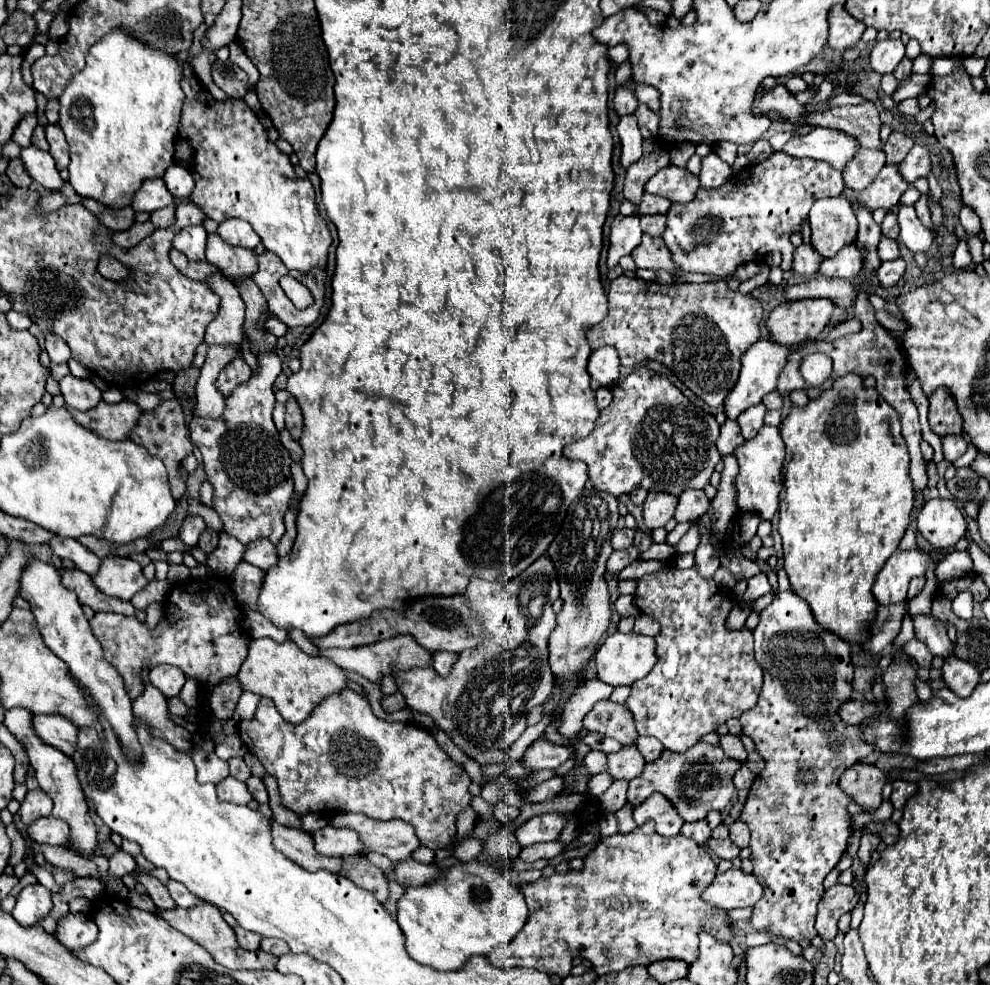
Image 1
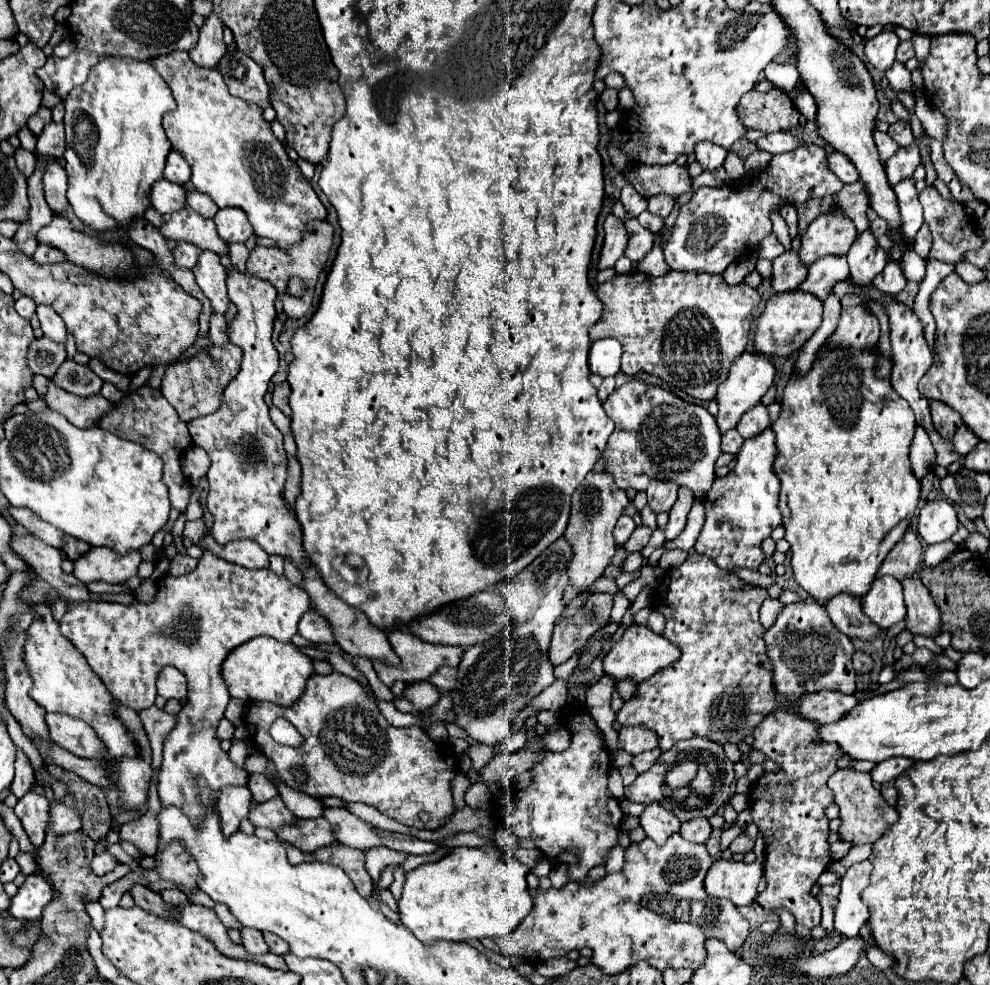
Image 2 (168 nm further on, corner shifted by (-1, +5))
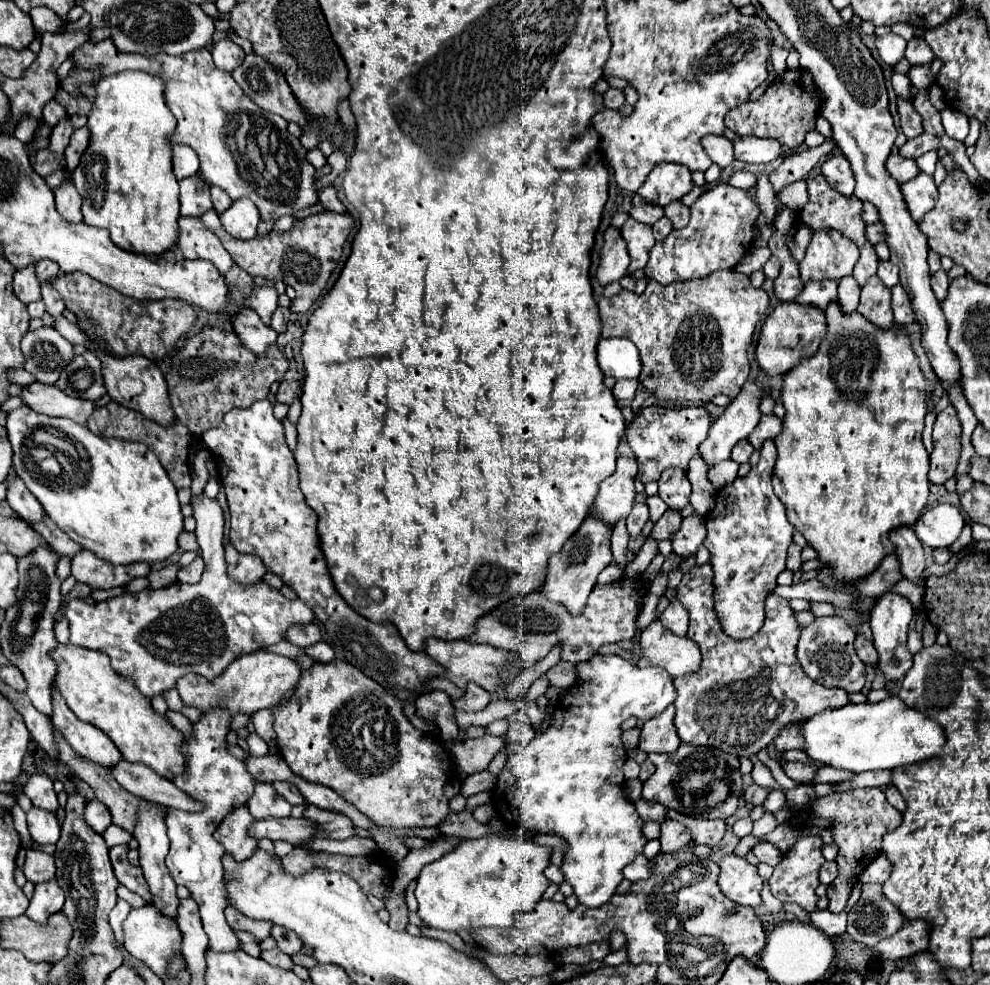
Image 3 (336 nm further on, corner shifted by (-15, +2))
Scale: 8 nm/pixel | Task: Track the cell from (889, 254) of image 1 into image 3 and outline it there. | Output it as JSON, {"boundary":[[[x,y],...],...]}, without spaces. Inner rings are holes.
{"boundary":[[[939,269],[937,273],[931,275],[931,287],[933,287],[935,297],[939,301],[943,301],[945,295],[947,295],[947,289],[949,289],[949,277],[947,277],[947,273],[943,269]]]}

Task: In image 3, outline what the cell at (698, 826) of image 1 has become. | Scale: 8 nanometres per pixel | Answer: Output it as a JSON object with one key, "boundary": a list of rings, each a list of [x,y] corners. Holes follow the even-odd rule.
{"boundary":[[[671,808],[667,809],[666,819],[681,821],[691,831],[691,837],[697,845],[715,847],[725,835],[725,821],[721,821],[721,819],[715,819],[715,821],[711,821],[711,819],[691,819],[691,817]]]}

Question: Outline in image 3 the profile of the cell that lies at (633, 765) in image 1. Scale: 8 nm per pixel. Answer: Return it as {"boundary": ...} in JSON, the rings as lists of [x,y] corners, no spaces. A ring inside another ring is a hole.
{"boundary":[[[667,707],[661,715],[655,719],[645,721],[641,729],[641,739],[639,739],[639,749],[645,753],[673,753],[679,747],[679,737],[673,725],[673,715],[675,707]]]}

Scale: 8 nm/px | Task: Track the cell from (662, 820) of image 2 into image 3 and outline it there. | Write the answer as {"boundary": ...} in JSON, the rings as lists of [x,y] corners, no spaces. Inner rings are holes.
{"boundary":[[[663,821],[661,823],[661,851],[663,853],[675,853],[681,847],[685,847],[691,841],[691,835],[687,833],[685,825],[679,821]]]}

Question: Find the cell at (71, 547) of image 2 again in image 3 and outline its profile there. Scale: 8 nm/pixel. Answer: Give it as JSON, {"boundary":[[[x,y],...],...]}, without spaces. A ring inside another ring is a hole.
{"boundary":[[[45,517],[45,523],[35,525],[33,527],[39,535],[45,537],[45,541],[53,547],[53,551],[57,551],[59,557],[75,557],[83,547],[75,541],[71,541],[71,537],[63,531],[59,531],[59,527],[55,527],[55,523],[51,523],[49,517]]]}

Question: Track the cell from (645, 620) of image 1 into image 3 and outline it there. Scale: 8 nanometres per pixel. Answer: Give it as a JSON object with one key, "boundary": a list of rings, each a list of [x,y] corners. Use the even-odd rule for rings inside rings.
{"boundary":[[[671,601],[671,605],[663,611],[663,615],[659,617],[659,621],[663,623],[663,627],[671,629],[675,635],[683,637],[687,633],[687,625],[689,625],[689,615],[687,611],[681,607],[679,601]]]}

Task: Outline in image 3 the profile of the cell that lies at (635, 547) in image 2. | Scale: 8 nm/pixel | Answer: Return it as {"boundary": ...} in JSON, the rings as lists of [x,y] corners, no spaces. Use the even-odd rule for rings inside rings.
{"boundary":[[[667,509],[665,515],[655,523],[653,531],[651,531],[651,537],[655,541],[665,541],[665,539],[671,539],[675,535],[675,531],[679,529],[679,523],[681,523],[681,517],[677,511],[671,511]]]}

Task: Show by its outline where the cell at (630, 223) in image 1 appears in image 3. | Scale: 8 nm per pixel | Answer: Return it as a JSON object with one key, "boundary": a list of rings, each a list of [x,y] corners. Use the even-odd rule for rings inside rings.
{"boundary":[[[609,227],[605,231],[605,245],[601,251],[601,265],[597,271],[597,279],[601,285],[607,285],[611,281],[619,281],[627,269],[629,269],[631,257],[627,251],[627,243],[621,237],[621,231],[617,227]]]}

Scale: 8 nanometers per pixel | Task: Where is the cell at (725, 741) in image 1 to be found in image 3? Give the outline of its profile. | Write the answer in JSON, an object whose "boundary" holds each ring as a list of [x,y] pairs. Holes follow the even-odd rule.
{"boundary":[[[787,761],[785,765],[783,765],[783,771],[791,777],[791,779],[795,779],[797,783],[807,783],[811,777],[813,777],[813,773],[817,771],[817,767],[809,767],[809,765],[805,765],[805,763],[793,763],[793,761]]]}

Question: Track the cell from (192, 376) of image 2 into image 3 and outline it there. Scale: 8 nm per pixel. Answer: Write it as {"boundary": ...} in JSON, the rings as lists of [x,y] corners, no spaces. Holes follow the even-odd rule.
{"boundary":[[[203,329],[195,337],[189,337],[185,347],[173,355],[173,365],[165,375],[169,385],[171,409],[177,419],[183,421],[195,437],[203,431],[217,427],[223,415],[235,407],[249,407],[251,403],[265,399],[273,381],[283,381],[287,371],[287,359],[277,345],[272,345],[265,357],[257,357],[247,351],[235,333],[221,329]],[[217,361],[217,371],[215,371]]]}

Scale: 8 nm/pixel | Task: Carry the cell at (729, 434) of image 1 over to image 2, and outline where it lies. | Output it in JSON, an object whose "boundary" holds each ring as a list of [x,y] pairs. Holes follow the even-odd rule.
{"boundary":[[[729,430],[721,438],[721,450],[729,452],[729,454],[737,454],[741,444],[743,444],[743,438],[741,438],[741,434],[737,430]]]}

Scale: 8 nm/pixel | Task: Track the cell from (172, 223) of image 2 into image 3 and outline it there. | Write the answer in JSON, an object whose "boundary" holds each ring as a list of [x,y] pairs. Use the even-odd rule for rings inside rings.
{"boundary":[[[213,209],[207,211],[205,215],[201,215],[201,223],[219,237],[221,245],[231,253],[233,261],[243,271],[247,271],[251,277],[265,277],[269,281],[283,281],[285,285],[291,285],[297,291],[297,297],[291,301],[291,313],[307,313],[311,309],[311,305],[317,301],[317,297],[325,289],[325,283],[327,283],[331,271],[335,269],[335,265],[341,257],[343,243],[347,241],[349,233],[353,229],[351,215],[347,215],[347,213],[341,215],[341,213],[331,213],[331,211],[309,215],[301,221],[297,221],[297,225],[283,235],[271,231],[265,237],[255,237],[249,241],[233,239],[223,229],[219,215]]]}

